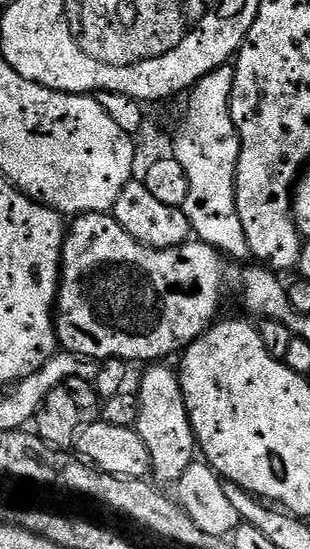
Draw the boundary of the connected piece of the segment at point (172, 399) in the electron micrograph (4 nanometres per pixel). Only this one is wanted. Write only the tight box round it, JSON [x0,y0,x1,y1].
[134,364,197,484]

